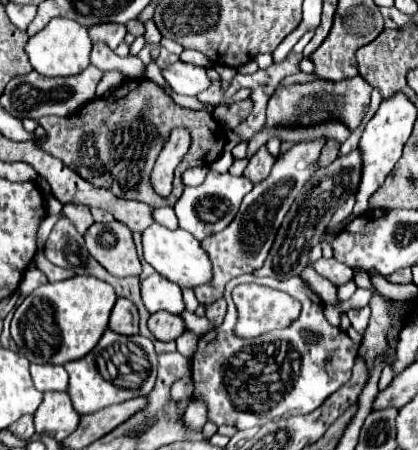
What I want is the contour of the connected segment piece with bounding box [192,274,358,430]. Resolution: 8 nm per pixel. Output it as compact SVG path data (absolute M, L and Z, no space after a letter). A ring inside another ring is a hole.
M244 274L244 276L232 278L226 284L224 300L228 302L228 310L226 310L224 322L220 326L212 328L210 332L206 332L204 336L200 336L198 348L196 348L196 354L194 354L194 362L192 362L192 378L194 378L194 386L196 386L194 394L198 394L198 396L202 396L206 400L206 404L208 404L208 418L214 420L218 426L226 424L226 426L236 426L238 430L246 430L246 428L262 426L268 420L274 420L274 418L280 418L280 416L310 414L330 394L334 394L342 384L346 384L350 380L352 366L354 366L354 360L358 356L358 344L354 340L350 340L348 334L344 334L340 328L334 328L334 326L328 324L328 320L322 314L322 310L324 310L322 300L306 286L306 282L302 278L296 276L296 278L288 278L288 280L276 280L276 278L258 278L254 274ZM242 282L254 282L254 284L278 288L278 290L294 296L302 304L300 318L292 326L288 326L284 330L274 330L274 332L262 334L262 336L252 338L252 340L236 338L234 336L236 306L232 302L230 292L232 292L234 286L238 286ZM302 330L310 330L318 338L314 342L306 342L302 338Z

